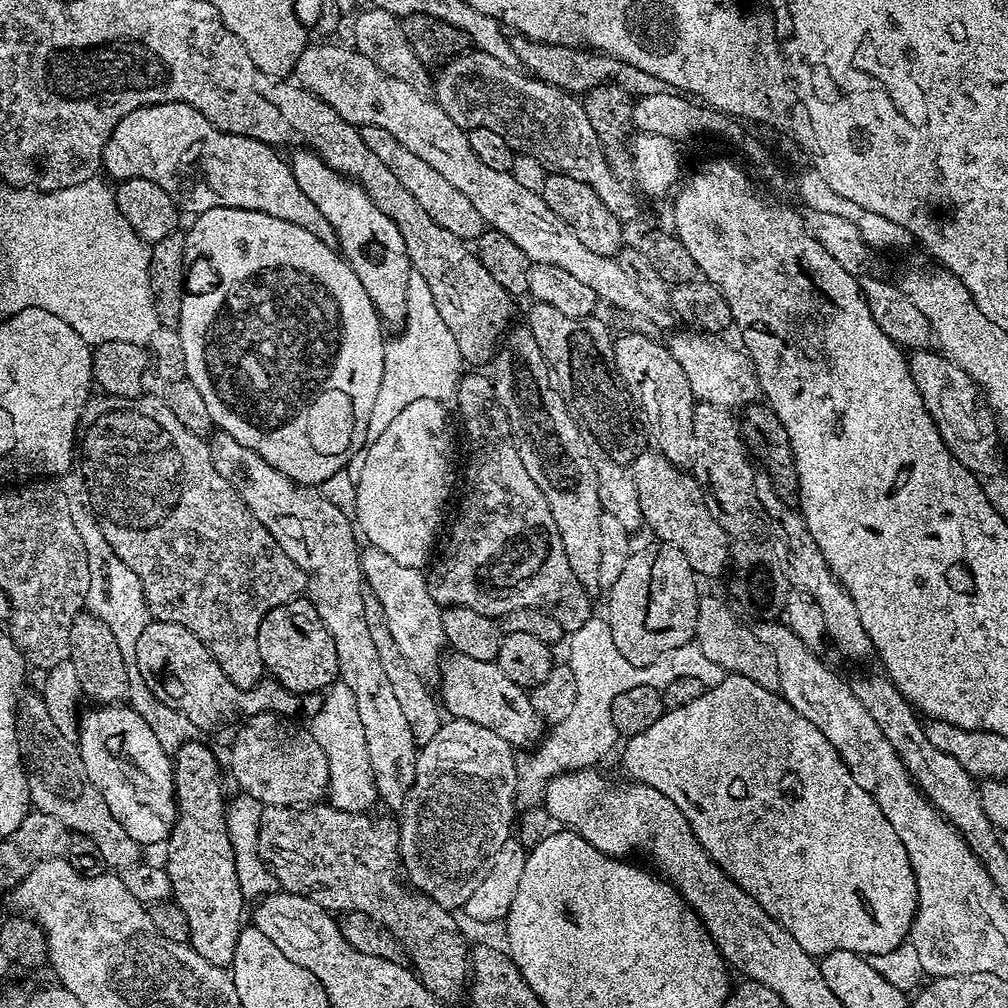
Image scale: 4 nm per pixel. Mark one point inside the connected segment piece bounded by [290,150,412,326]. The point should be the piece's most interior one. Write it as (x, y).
(370, 243)

